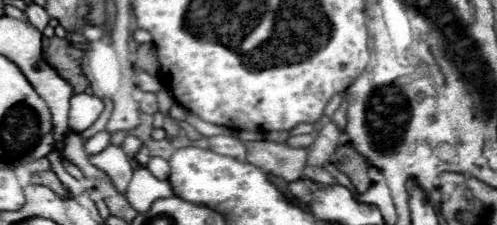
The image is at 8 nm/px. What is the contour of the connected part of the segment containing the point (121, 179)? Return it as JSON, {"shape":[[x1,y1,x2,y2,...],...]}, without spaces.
{"shape":[[108,145,102,153,92,155,90,163,112,179,118,193,126,193,128,181,132,179,132,167,128,165,128,157,124,157,124,151,120,147]]}

